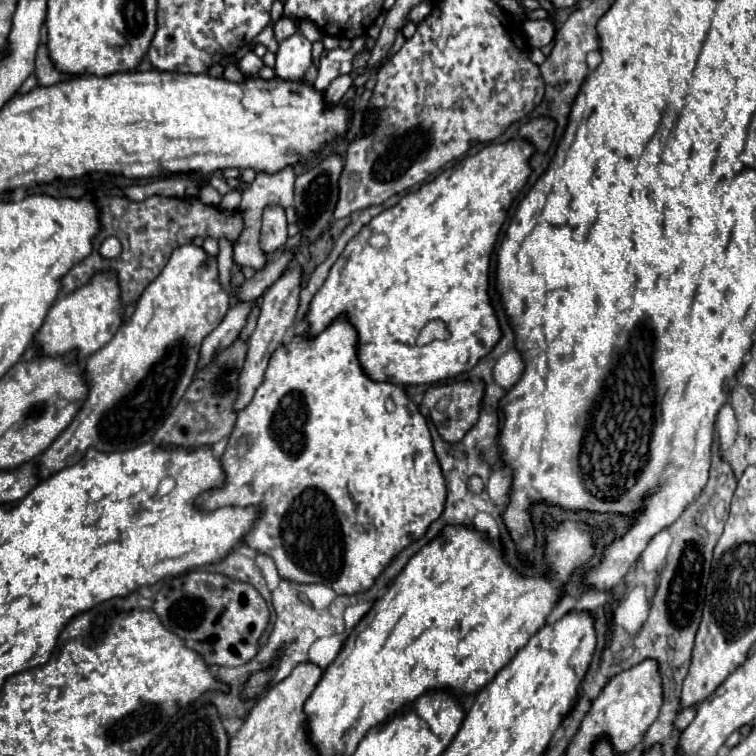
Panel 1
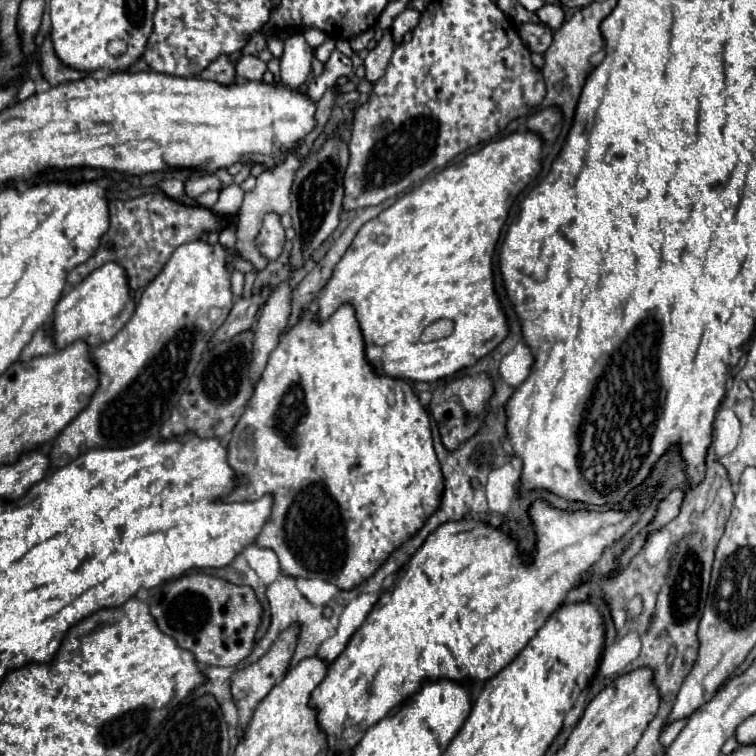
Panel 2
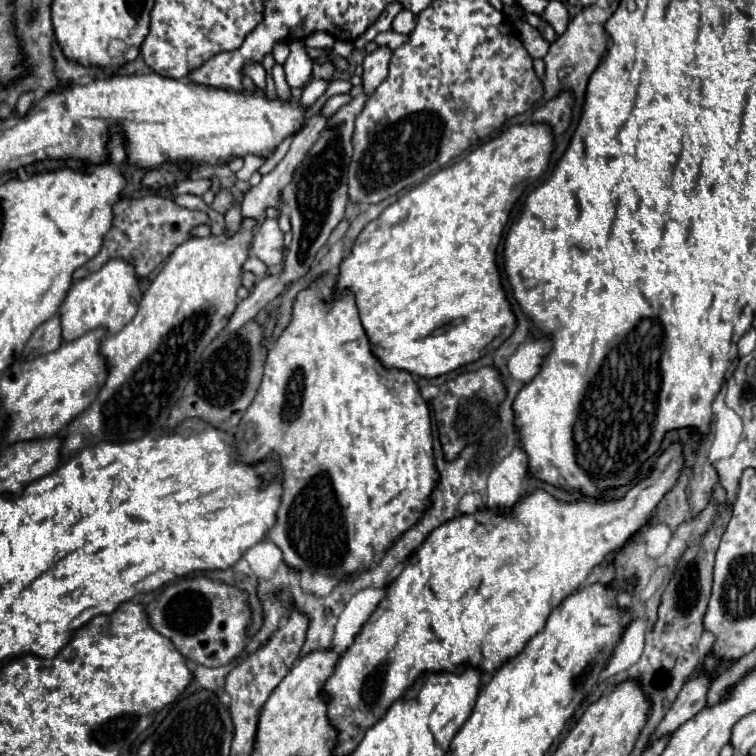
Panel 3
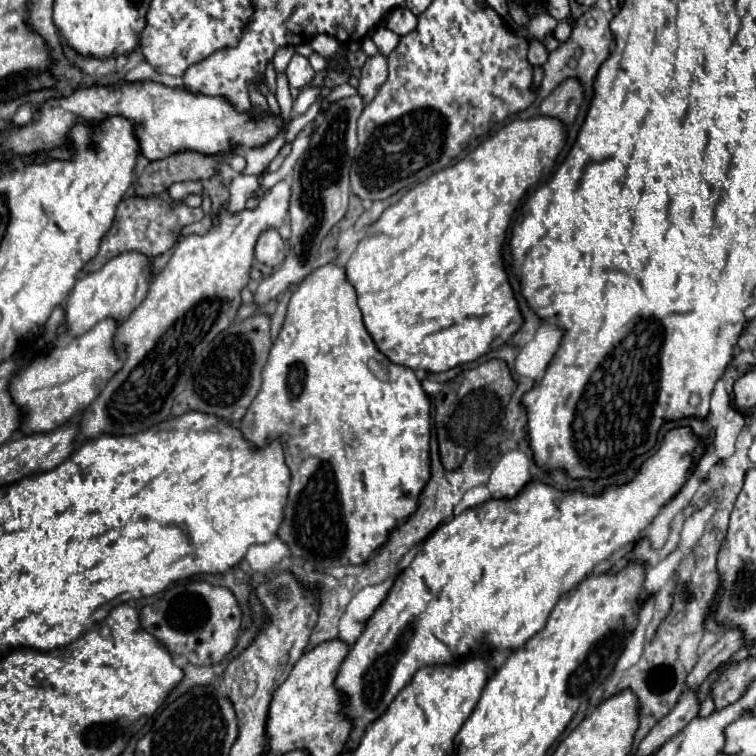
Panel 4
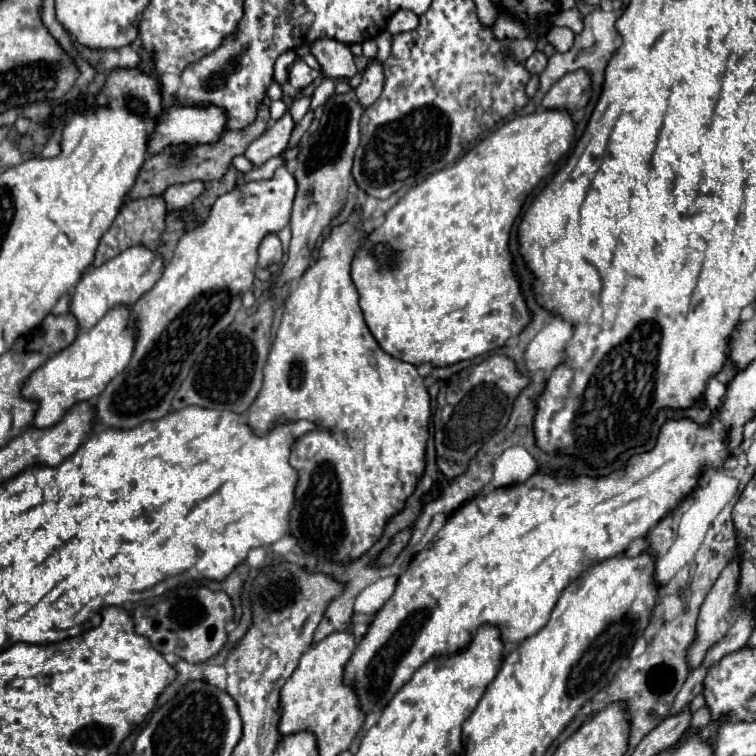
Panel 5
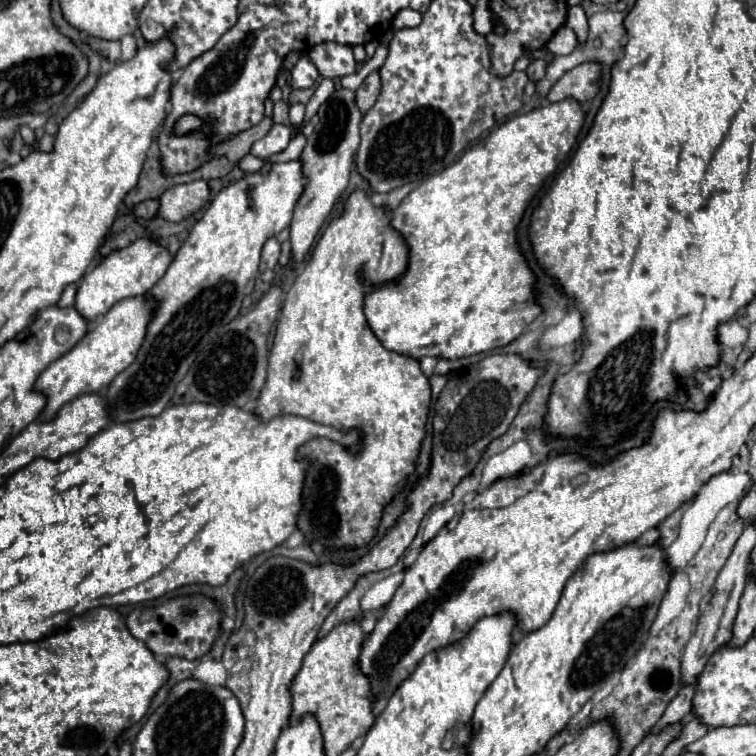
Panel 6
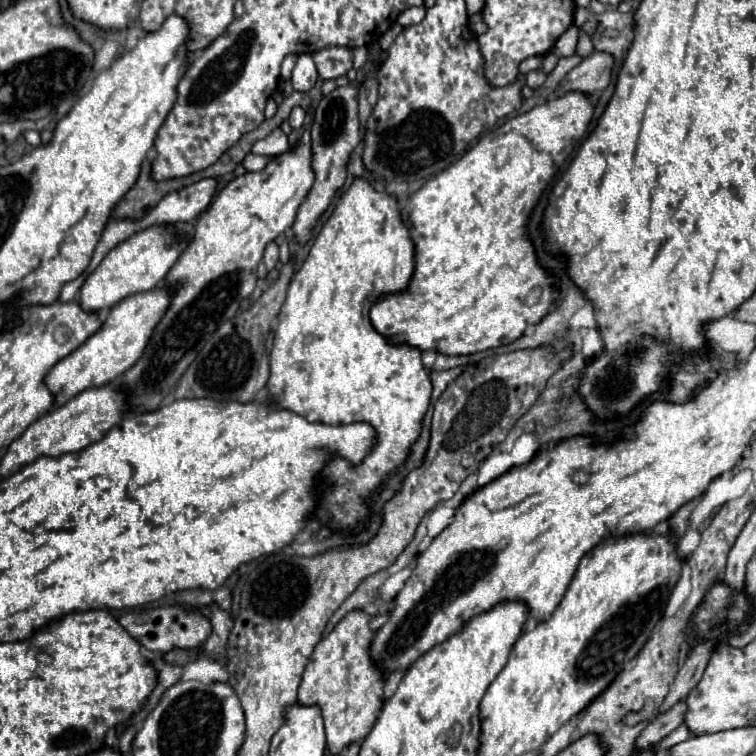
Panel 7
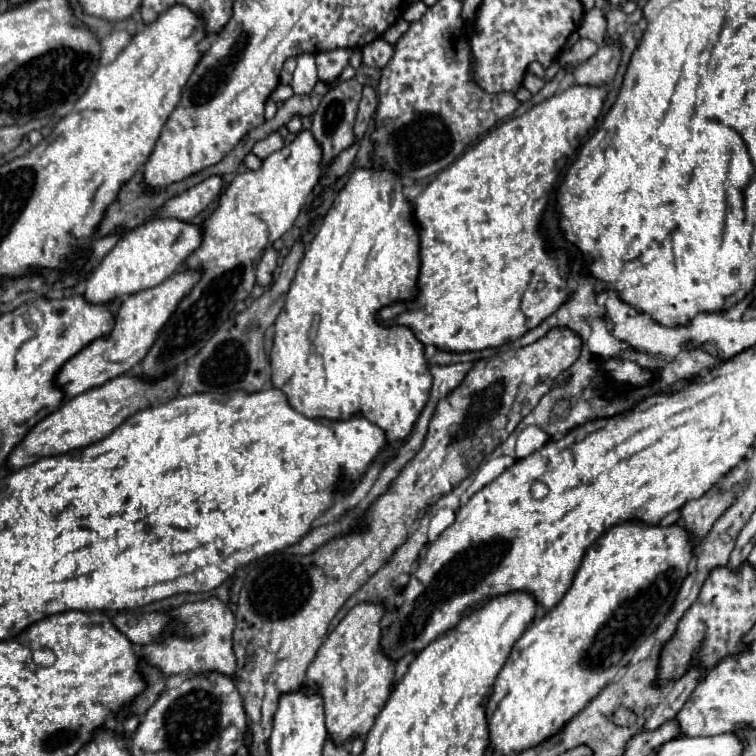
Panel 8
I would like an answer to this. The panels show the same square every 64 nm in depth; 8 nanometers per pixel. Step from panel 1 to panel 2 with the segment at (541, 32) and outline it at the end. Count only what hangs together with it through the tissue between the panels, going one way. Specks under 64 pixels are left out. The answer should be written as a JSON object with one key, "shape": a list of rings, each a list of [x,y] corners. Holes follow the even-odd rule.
{"shape":[[[522,24],[520,26],[520,38],[530,52],[544,54],[548,50],[548,46],[552,44],[550,36],[552,36],[552,30],[546,26],[540,26],[540,24]]]}

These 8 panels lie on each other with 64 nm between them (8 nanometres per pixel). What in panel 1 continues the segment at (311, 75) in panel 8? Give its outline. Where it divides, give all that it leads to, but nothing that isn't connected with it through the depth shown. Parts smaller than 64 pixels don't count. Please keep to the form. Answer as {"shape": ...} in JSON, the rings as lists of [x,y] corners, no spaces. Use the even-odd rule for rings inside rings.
{"shape":[[[300,32],[292,34],[280,44],[274,68],[278,78],[300,82],[310,66],[312,66],[312,44]]]}

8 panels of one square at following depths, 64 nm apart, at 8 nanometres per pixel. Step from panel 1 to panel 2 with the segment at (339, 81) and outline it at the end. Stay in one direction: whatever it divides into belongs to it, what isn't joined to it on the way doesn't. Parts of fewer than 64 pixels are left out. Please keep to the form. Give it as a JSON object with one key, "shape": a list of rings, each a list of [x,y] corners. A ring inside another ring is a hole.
{"shape":[[[328,88],[326,94],[316,102],[316,116],[314,116],[314,118],[316,118],[316,126],[314,126],[314,130],[312,130],[308,136],[304,136],[304,140],[302,140],[296,148],[292,148],[292,150],[286,154],[286,158],[284,158],[282,164],[278,164],[278,166],[274,166],[272,170],[266,170],[264,174],[260,174],[256,186],[254,186],[250,192],[246,192],[246,196],[244,196],[244,202],[242,202],[240,210],[238,210],[240,222],[238,222],[236,252],[238,252],[240,258],[250,260],[258,270],[264,270],[268,262],[266,262],[266,260],[258,254],[258,250],[254,248],[254,238],[256,238],[256,234],[258,234],[258,230],[260,230],[260,226],[262,226],[262,220],[264,220],[264,216],[266,216],[268,212],[282,212],[282,214],[284,214],[284,212],[290,208],[290,186],[292,186],[294,174],[296,174],[296,170],[300,168],[302,158],[310,152],[310,148],[312,148],[312,144],[316,142],[316,138],[322,134],[322,130],[324,130],[324,126],[326,126],[330,114],[332,114],[334,98],[336,98],[336,94],[332,92],[332,88]]]}

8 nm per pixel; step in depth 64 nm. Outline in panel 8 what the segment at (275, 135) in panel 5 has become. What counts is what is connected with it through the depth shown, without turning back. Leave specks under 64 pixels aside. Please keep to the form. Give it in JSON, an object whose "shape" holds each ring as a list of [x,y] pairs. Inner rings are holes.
{"shape":[[[274,132],[274,134],[270,134],[268,138],[264,138],[264,140],[260,140],[254,148],[252,148],[252,152],[258,156],[258,158],[266,158],[266,156],[270,156],[272,152],[276,152],[276,150],[280,150],[284,146],[284,140],[282,140],[282,136],[278,134],[278,132]]]}

